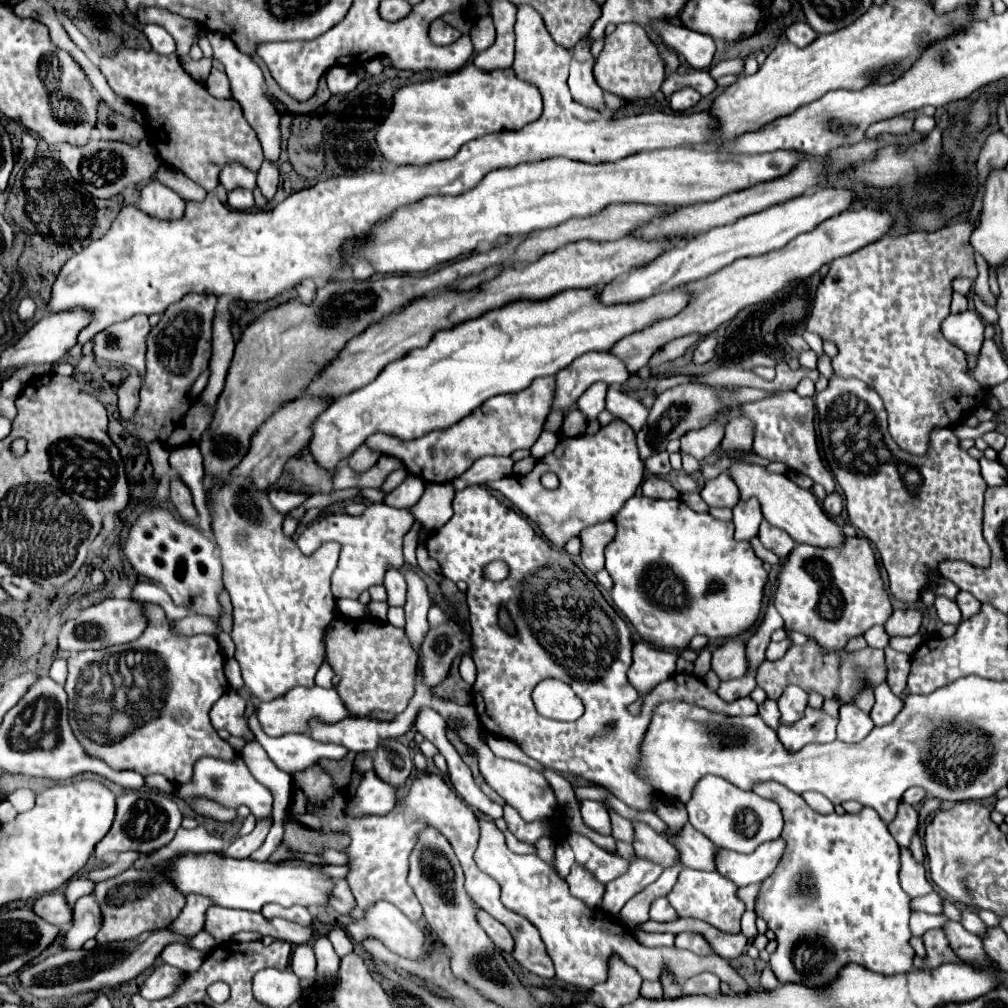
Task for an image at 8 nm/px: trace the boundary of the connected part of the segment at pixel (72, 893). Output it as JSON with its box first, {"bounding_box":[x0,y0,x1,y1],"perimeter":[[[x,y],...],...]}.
{"bounding_box":[64,877,94,905],"perimeter":[[[78,877],[78,879],[72,879],[72,881],[66,885],[64,895],[66,895],[68,903],[72,903],[72,905],[74,905],[74,903],[76,903],[76,899],[78,899],[80,895],[92,893],[92,889],[94,889],[94,881],[84,879],[84,877]]]}

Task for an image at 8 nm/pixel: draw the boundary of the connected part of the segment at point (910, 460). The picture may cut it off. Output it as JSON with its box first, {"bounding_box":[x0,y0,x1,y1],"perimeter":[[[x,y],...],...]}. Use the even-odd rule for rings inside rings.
{"bounding_box":[816,377,990,603],"perimeter":[[[832,377],[822,393],[816,393],[816,409],[820,415],[822,453],[832,469],[834,479],[844,491],[850,523],[872,541],[880,553],[888,573],[890,593],[902,603],[916,603],[920,591],[928,585],[928,571],[936,571],[942,561],[962,559],[972,565],[990,565],[990,547],[982,535],[982,505],[986,483],[980,475],[980,465],[968,451],[960,449],[960,441],[952,429],[940,429],[932,435],[930,455],[908,455],[888,435],[888,415],[880,395],[858,379]],[[918,471],[920,481],[908,481],[908,473]]]}

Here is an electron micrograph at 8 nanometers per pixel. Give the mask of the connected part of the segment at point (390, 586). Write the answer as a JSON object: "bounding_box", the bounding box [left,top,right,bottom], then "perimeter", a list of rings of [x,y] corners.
{"bounding_box":[384,567,406,607],"perimeter":[[[390,567],[386,571],[384,587],[386,587],[386,593],[388,593],[388,605],[402,607],[404,599],[406,599],[406,581],[404,581],[404,575],[400,573],[400,569]]]}

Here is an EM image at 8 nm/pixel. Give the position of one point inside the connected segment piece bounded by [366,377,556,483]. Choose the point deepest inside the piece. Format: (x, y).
(507, 422)

